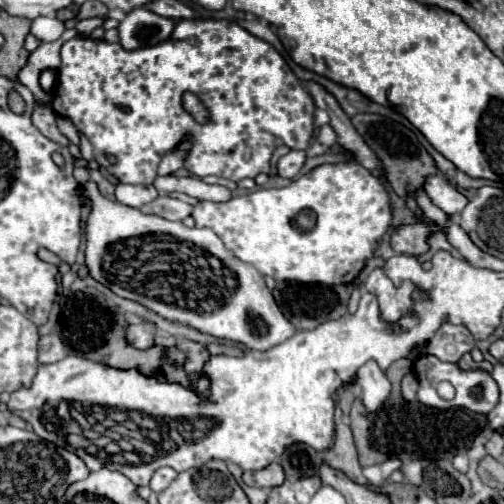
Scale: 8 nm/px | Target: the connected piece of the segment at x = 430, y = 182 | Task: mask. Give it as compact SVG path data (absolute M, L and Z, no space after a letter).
M433 175L425 181L425 193L439 209L443 209L449 215L461 213L463 207L467 205L467 197L455 185L445 181L441 175Z

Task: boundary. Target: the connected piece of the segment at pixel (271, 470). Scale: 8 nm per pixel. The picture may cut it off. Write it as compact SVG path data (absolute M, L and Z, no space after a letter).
M271 463L271 467L267 467L263 471L255 471L251 475L253 475L255 485L257 487L265 487L265 489L279 487L285 481L285 471L283 471L283 467L279 463Z

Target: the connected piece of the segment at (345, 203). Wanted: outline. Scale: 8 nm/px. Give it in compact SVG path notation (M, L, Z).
M337 163L315 167L281 189L261 189L233 197L227 203L201 201L187 217L193 217L191 227L213 229L235 257L251 263L261 275L271 275L275 281L343 285L351 283L363 269L365 261L373 257L377 241L391 225L391 207L385 187L369 169L359 163Z

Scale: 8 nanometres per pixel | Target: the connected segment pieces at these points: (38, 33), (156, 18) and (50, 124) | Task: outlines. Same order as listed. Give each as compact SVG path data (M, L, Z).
M47 15L47 17L37 17L31 25L31 33L39 39L39 41L55 41L61 37L61 33L65 31L65 25L53 17L53 15Z
M137 7L135 11L127 13L127 17L119 23L119 37L125 49L139 49L161 43L169 39L173 33L175 23L167 17L161 17L145 7Z
M35 105L33 113L31 113L31 123L33 123L47 139L51 139L51 141L55 141L55 143L59 143L59 145L67 145L69 141L59 133L59 129L57 129L57 125L55 125L55 119L57 119L57 115L55 115L55 111L53 111L51 107Z

